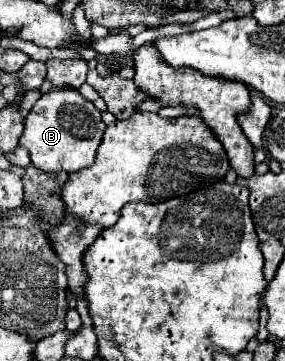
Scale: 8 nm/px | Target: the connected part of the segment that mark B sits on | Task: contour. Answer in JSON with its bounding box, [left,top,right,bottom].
[20,85,106,173]

